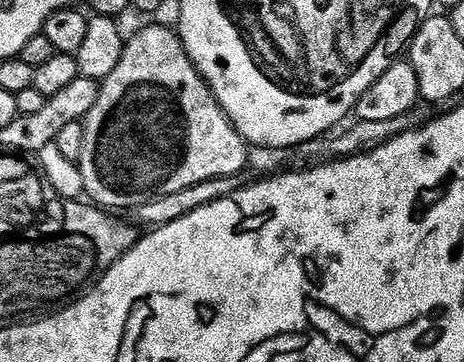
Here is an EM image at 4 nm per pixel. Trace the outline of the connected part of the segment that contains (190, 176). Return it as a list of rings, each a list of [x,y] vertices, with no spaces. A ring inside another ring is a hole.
[[[155,24],[152,28],[143,28],[135,37],[128,39],[123,46],[121,62],[117,62],[117,70],[109,74],[106,80],[99,86],[99,97],[89,110],[87,119],[82,121],[83,126],[83,151],[81,158],[77,162],[81,174],[83,175],[83,191],[98,207],[104,210],[119,210],[115,208],[130,208],[136,210],[151,200],[159,199],[163,195],[176,194],[177,191],[185,190],[187,187],[197,186],[206,180],[221,178],[222,176],[237,176],[244,170],[247,164],[247,151],[249,145],[244,140],[243,135],[231,124],[231,119],[225,114],[225,110],[217,102],[217,98],[211,92],[211,88],[203,81],[203,76],[195,69],[195,63],[189,58],[189,54],[183,45],[183,39],[179,37],[178,31],[174,27],[162,28]]]

